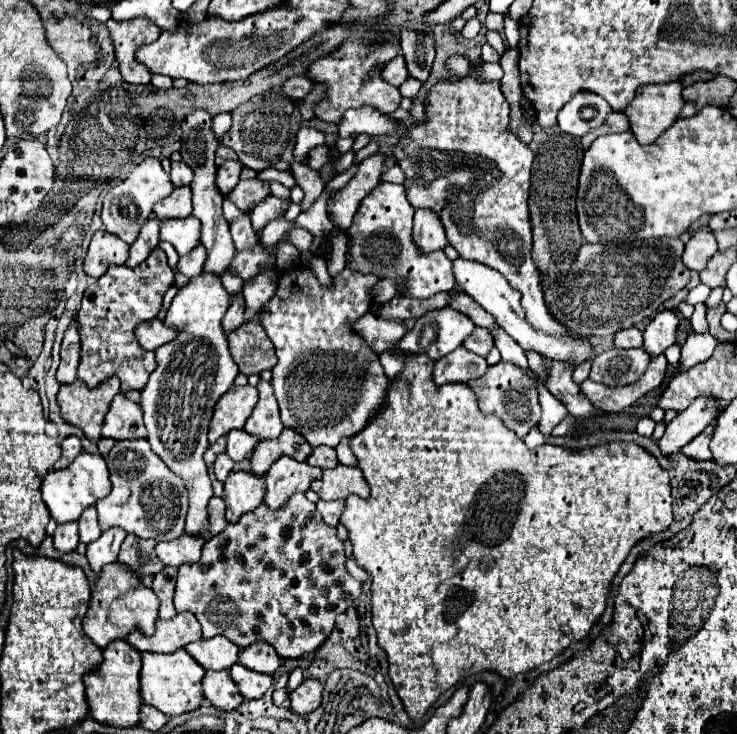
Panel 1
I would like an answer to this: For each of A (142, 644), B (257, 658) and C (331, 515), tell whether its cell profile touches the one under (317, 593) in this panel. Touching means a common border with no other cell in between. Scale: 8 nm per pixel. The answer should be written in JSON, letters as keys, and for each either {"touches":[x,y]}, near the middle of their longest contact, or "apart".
{"A":{"touches":[195,618]},"B":{"touches":[265,642]},"C":{"touches":[322,518]}}

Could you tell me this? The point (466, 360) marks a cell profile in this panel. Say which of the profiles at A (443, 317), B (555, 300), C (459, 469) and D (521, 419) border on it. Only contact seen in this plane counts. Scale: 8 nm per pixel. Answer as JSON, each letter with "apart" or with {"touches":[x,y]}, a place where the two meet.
{"A":{"touches":[447,353]},"B":"apart","C":{"touches":[443,384]},"D":{"touches":[479,376]}}

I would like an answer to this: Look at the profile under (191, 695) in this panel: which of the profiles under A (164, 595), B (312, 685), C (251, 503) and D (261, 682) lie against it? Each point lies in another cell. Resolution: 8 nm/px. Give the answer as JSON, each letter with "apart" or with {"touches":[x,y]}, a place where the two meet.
{"A":"apart","B":"apart","C":"apart","D":"apart"}

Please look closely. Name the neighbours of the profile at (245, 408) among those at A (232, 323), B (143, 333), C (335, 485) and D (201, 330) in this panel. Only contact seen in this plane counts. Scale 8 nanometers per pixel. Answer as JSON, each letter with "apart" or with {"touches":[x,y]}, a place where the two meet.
{"A":"apart","B":"apart","C":"apart","D":{"touches":[213,413]}}

